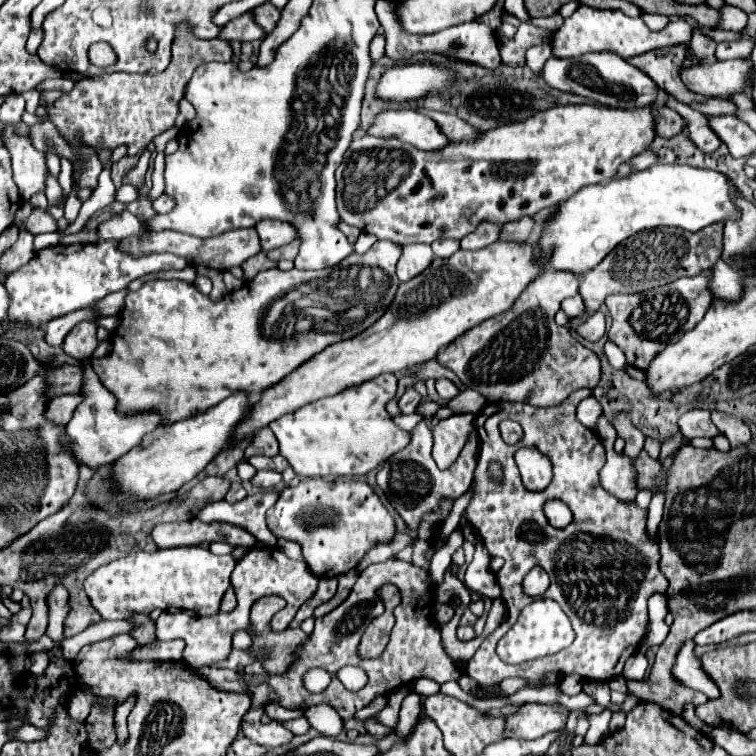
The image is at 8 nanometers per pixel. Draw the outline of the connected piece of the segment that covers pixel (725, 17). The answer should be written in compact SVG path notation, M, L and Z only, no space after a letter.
M722 8L720 10L720 28L724 30L736 30L736 32L742 32L746 28L746 22L748 22L748 14L740 8Z

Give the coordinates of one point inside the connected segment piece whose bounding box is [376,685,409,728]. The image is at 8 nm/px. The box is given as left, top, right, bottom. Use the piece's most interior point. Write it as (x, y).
(389, 716)

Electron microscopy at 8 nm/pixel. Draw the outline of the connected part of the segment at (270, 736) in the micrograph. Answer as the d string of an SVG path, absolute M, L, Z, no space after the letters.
M246 722L240 726L242 736L250 738L252 742L266 746L266 748L276 748L292 740L292 732L288 732L284 726L272 722L272 724L262 724L262 722Z

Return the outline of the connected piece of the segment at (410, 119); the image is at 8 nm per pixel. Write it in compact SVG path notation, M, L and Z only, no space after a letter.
M400 108L400 110L386 110L382 112L374 126L368 130L372 136L382 138L396 138L400 142L412 144L420 150L438 150L444 148L450 140L440 130L440 126L426 114L418 112L416 108Z

